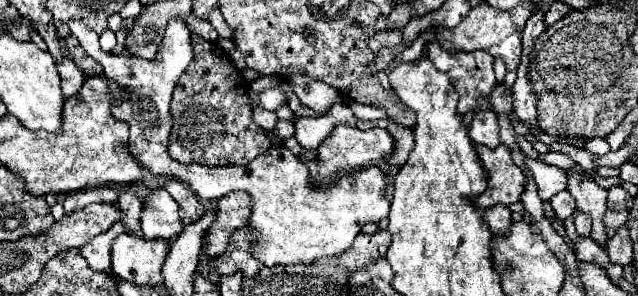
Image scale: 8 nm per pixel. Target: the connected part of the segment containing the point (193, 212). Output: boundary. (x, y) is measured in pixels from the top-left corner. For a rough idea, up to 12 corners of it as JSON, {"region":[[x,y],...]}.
{"region":[[179,181],[163,189],[177,201],[183,225],[203,217],[201,201]]}

